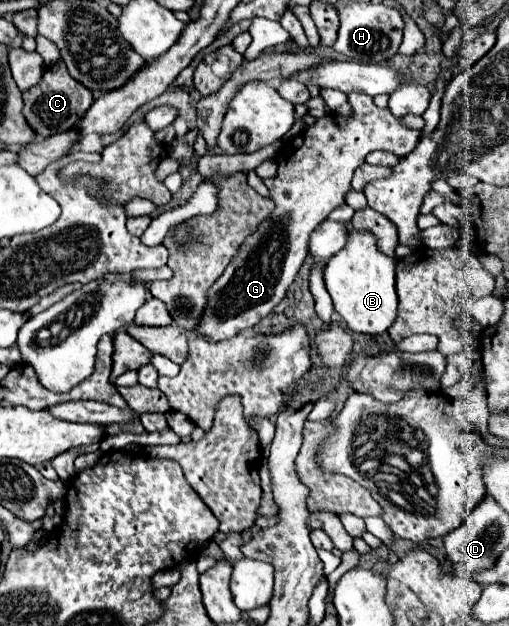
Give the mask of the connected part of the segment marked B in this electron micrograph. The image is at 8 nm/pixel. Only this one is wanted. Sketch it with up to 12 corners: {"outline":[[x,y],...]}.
{"outline":[[351,228],[325,286],[351,332],[397,318],[395,260]]}

